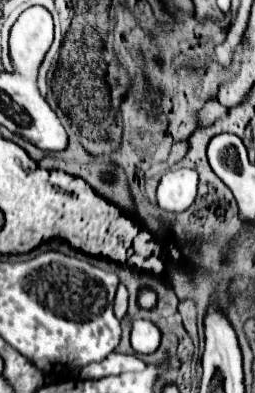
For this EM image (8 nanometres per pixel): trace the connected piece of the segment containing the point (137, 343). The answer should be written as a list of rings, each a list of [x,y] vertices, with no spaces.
[[[145,319],[133,321],[131,347],[135,349],[135,353],[153,353],[159,347],[159,339],[161,339],[161,333],[151,321],[145,321]]]

